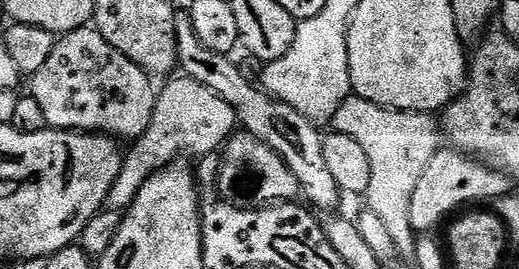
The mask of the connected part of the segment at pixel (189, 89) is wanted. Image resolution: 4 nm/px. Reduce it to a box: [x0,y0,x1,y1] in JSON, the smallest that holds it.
[105,76,238,212]

